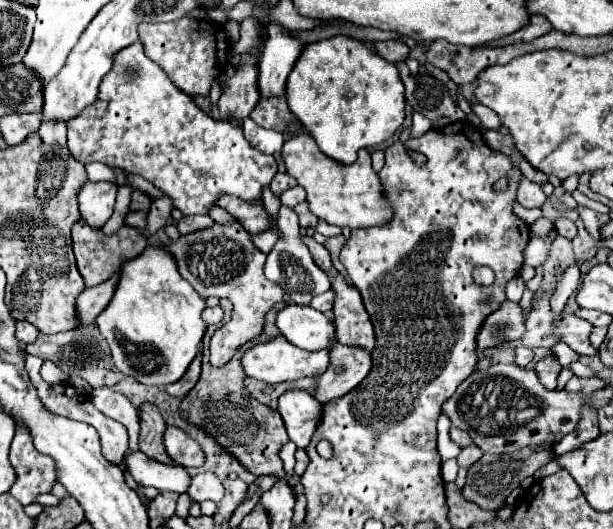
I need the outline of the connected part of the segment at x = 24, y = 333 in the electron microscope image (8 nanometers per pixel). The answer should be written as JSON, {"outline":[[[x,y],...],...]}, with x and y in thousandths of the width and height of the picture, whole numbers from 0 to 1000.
{"outline":[[[26,609],[26,635],[33,650],[49,650],[62,639],[62,620],[49,609]]]}

